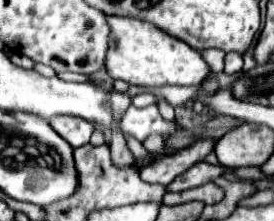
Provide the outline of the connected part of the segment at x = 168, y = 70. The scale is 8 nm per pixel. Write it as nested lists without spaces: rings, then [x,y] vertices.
[[[108,17],[114,43],[110,45],[106,69],[108,75],[114,79],[122,79],[130,85],[140,87],[162,87],[162,85],[178,85],[178,87],[192,87],[200,85],[210,75],[210,65],[204,61],[200,51],[194,51],[184,41],[170,37],[162,29],[130,19],[130,17]]]

